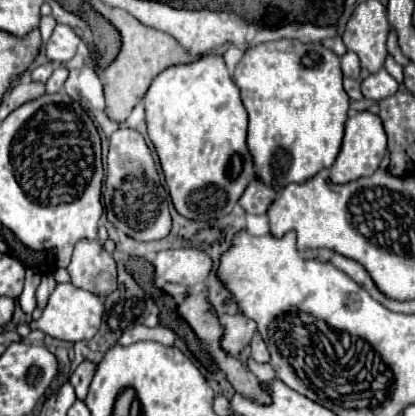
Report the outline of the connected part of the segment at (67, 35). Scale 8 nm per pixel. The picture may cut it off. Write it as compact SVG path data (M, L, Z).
M56 24L50 40L46 42L46 58L52 64L62 64L66 60L70 60L76 54L80 38L76 36L76 32L64 24Z

